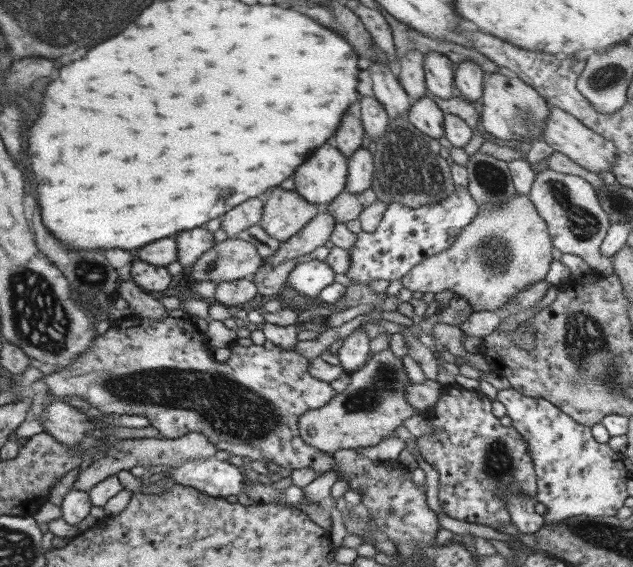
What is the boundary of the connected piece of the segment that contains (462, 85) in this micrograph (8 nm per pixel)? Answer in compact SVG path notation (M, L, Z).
M462 61L453 69L455 92L466 101L475 101L481 97L485 78L481 68L472 61Z

